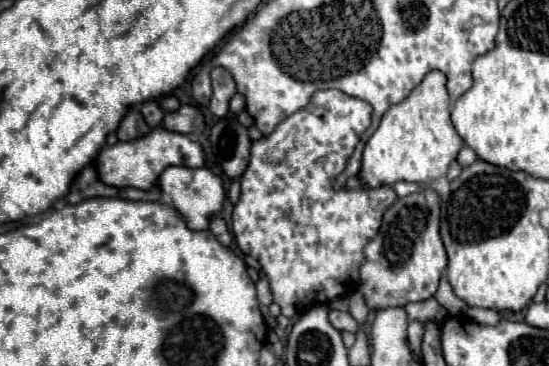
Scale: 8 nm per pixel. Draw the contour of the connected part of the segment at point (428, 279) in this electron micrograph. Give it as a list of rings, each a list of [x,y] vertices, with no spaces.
[[[434,188],[420,190],[416,194],[398,198],[386,212],[382,220],[382,228],[378,236],[366,246],[366,262],[360,270],[360,292],[366,298],[370,308],[390,308],[390,306],[406,306],[410,302],[428,300],[436,294],[440,282],[440,270],[446,270],[448,258],[444,250],[444,242],[440,238],[440,196]]]

